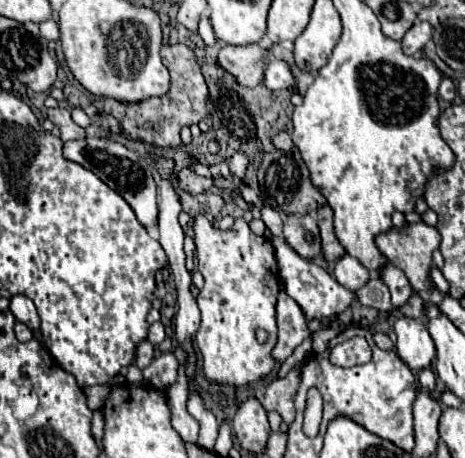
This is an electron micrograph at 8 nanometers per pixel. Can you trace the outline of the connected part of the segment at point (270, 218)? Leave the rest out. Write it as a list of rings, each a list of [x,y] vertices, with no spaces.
[[[263,208],[261,210],[261,218],[263,218],[263,222],[267,224],[267,228],[273,232],[273,236],[277,236],[277,238],[281,238],[283,234],[281,234],[281,228],[283,228],[283,222],[281,222],[281,216],[273,210],[273,208]]]

